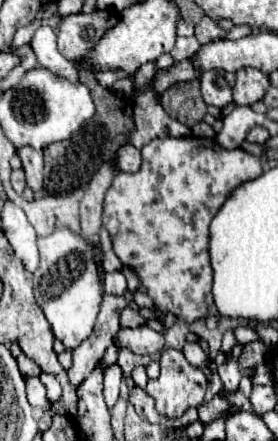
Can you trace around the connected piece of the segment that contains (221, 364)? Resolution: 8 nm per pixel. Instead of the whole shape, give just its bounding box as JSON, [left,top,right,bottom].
[216,352,252,394]

